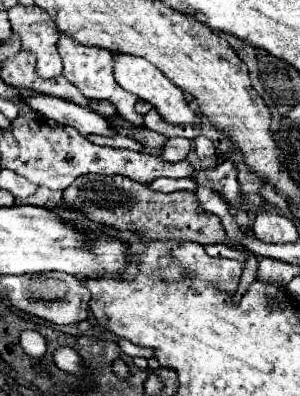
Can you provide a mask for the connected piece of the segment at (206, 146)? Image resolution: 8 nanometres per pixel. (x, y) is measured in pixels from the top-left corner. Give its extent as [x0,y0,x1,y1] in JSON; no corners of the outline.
[193,135,215,157]

